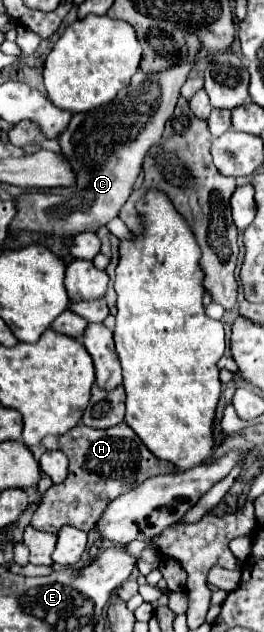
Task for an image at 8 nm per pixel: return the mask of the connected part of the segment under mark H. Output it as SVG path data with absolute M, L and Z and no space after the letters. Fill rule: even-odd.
M79 423L69 433L59 437L45 437L41 443L45 449L63 451L69 457L67 479L59 485L53 485L43 495L41 505L31 519L31 525L45 533L59 533L59 529L65 525L89 531L95 527L97 519L115 497L135 485L141 485L149 477L175 471L169 461L159 461L127 423L119 423L109 429L89 429L87 425Z

